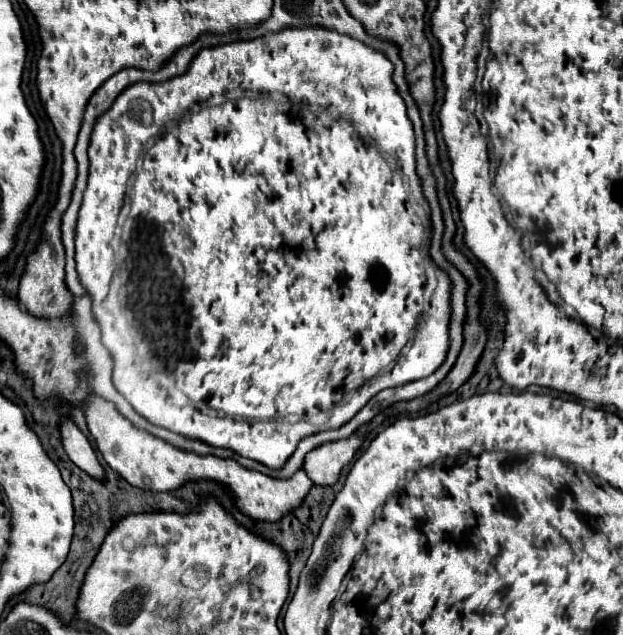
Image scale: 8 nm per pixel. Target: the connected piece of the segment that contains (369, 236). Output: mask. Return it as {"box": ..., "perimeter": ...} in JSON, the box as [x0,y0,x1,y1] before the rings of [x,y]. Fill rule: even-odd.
{"box":[74,26,452,470],"perimeter":[[[310,26],[310,28],[284,28],[284,30],[280,30],[280,32],[270,32],[270,34],[266,34],[266,36],[262,36],[262,38],[256,38],[256,40],[240,40],[240,42],[232,42],[232,44],[220,44],[220,46],[214,46],[214,48],[204,48],[204,50],[202,50],[202,52],[200,52],[200,56],[196,56],[196,58],[194,58],[194,60],[192,60],[192,62],[190,62],[190,64],[188,64],[188,70],[186,70],[186,72],[184,72],[184,74],[182,74],[182,76],[174,76],[174,78],[170,78],[170,80],[166,80],[166,82],[154,82],[154,84],[152,84],[152,82],[136,82],[136,84],[130,84],[130,86],[128,86],[128,88],[124,88],[124,92],[120,92],[120,94],[118,94],[118,98],[116,98],[116,100],[114,100],[114,104],[112,104],[112,106],[110,106],[110,110],[106,110],[106,112],[104,112],[104,114],[102,114],[102,116],[98,116],[98,120],[96,120],[96,122],[94,122],[94,130],[92,130],[92,134],[90,134],[90,146],[88,146],[88,162],[90,162],[90,166],[88,166],[88,184],[86,184],[86,190],[84,190],[84,198],[82,198],[82,206],[80,206],[80,212],[78,212],[78,222],[76,222],[76,236],[74,236],[74,244],[76,244],[76,272],[78,272],[78,278],[80,278],[80,284],[82,284],[82,286],[84,286],[84,290],[86,290],[86,292],[88,292],[88,288],[86,288],[86,286],[90,286],[90,288],[92,288],[92,286],[100,286],[100,284],[98,284],[98,282],[102,282],[102,280],[100,280],[100,278],[104,278],[104,276],[110,276],[110,278],[112,278],[112,280],[114,280],[114,274],[116,274],[116,252],[118,252],[118,248],[122,248],[122,246],[120,246],[120,239],[115,239],[115,237],[114,237],[114,236],[115,236],[115,235],[114,235],[114,228],[116,228],[116,218],[118,218],[118,212],[120,212],[120,208],[122,208],[122,202],[124,202],[124,204],[123,204],[123,206],[124,206],[124,208],[125,208],[125,206],[126,206],[126,207],[127,207],[127,206],[129,206],[129,207],[128,207],[128,208],[129,208],[129,211],[128,211],[128,214],[126,214],[126,213],[124,213],[124,212],[123,212],[123,213],[122,213],[122,217],[123,217],[123,214],[124,214],[124,217],[125,217],[125,224],[126,224],[126,230],[130,230],[130,240],[128,240],[128,242],[126,242],[126,258],[130,258],[130,262],[132,262],[132,264],[136,264],[136,268],[140,268],[140,262],[142,262],[142,266],[144,266],[144,260],[148,260],[148,254],[150,254],[150,252],[170,252],[170,280],[168,280],[168,278],[162,278],[162,282],[164,282],[164,280],[166,280],[166,286],[170,286],[170,284],[174,284],[174,302],[172,302],[172,316],[174,316],[174,326],[178,326],[178,318],[180,318],[180,322],[182,322],[182,326],[184,326],[184,332],[186,332],[186,344],[184,344],[184,352],[182,352],[182,356],[180,356],[180,360],[176,360],[176,362],[174,362],[174,358],[158,358],[158,360],[160,360],[160,362],[162,362],[162,364],[164,364],[164,366],[166,366],[166,368],[168,368],[168,370],[170,370],[170,360],[172,360],[172,364],[174,364],[174,370],[172,370],[172,372],[166,372],[166,370],[164,370],[164,369],[162,369],[162,368],[158,368],[158,364],[154,364],[154,366],[152,366],[152,364],[148,364],[148,360],[142,360],[142,358],[140,358],[140,360],[138,360],[138,358],[134,358],[134,350],[132,350],[132,348],[130,348],[130,346],[128,346],[128,344],[126,344],[126,342],[124,342],[124,340],[122,340],[122,336],[120,336],[120,334],[118,334],[118,330],[116,330],[116,328],[114,328],[114,324],[122,324],[122,328],[126,328],[126,324],[134,324],[134,328],[138,328],[138,332],[142,332],[142,324],[146,324],[146,320],[154,320],[154,316],[158,316],[158,312],[162,312],[162,308],[166,308],[166,300],[158,300],[158,292],[154,292],[154,296],[150,296],[150,300],[142,300],[142,304],[138,304],[138,308],[126,308],[126,312],[122,312],[122,310],[124,310],[124,308],[122,308],[122,306],[120,306],[120,308],[118,308],[118,310],[114,310],[114,296],[112,296],[112,282],[110,282],[110,286],[108,286],[108,292],[106,292],[106,298],[104,298],[104,302],[102,302],[102,308],[100,308],[100,306],[98,306],[98,308],[96,308],[96,312],[92,312],[92,314],[94,314],[94,320],[96,320],[96,324],[98,324],[98,326],[100,326],[100,332],[102,332],[102,344],[104,344],[104,346],[106,346],[106,348],[108,348],[108,352],[110,352],[110,354],[112,354],[112,358],[114,358],[114,372],[112,372],[112,382],[114,382],[114,388],[116,388],[116,390],[118,390],[118,392],[120,392],[120,394],[122,394],[122,396],[124,396],[124,398],[126,398],[126,400],[128,400],[128,402],[130,402],[130,406],[132,406],[132,408],[134,408],[134,410],[136,410],[136,412],[138,412],[138,414],[140,414],[140,416],[144,416],[144,418],[146,418],[146,420],[148,420],[148,422],[150,422],[150,424],[154,424],[154,426],[162,426],[162,428],[166,428],[166,430],[170,430],[170,432],[176,432],[176,434],[182,434],[182,436],[186,436],[186,438],[192,438],[192,440],[200,440],[200,442],[204,442],[204,444],[210,444],[210,446],[220,446],[220,448],[228,448],[228,450],[234,450],[234,452],[236,452],[236,454],[238,454],[238,456],[244,456],[244,458],[250,458],[250,460],[256,460],[256,462],[260,462],[260,464],[264,464],[264,466],[268,466],[268,468],[276,468],[276,470],[280,470],[280,468],[282,468],[282,466],[284,466],[284,464],[286,464],[286,460],[288,460],[288,458],[290,458],[290,456],[292,456],[292,452],[294,452],[294,450],[296,450],[296,446],[298,446],[298,442],[300,442],[300,440],[302,440],[302,438],[306,438],[306,436],[310,436],[310,434],[316,434],[316,433],[318,433],[318,432],[320,432],[320,431],[323,431],[323,430],[326,430],[326,428],[340,428],[340,426],[342,426],[342,424],[346,424],[346,422],[348,422],[348,420],[350,420],[350,418],[354,418],[354,416],[356,416],[356,414],[358,414],[358,412],[360,412],[360,410],[362,410],[362,408],[364,408],[364,406],[366,406],[366,404],[368,404],[368,400],[370,400],[370,398],[372,398],[372,396],[374,396],[374,394],[378,394],[378,392],[380,392],[380,390],[386,390],[386,388],[394,388],[394,386],[402,386],[402,384],[406,384],[406,382],[412,382],[412,380],[418,380],[418,378],[426,378],[426,376],[430,376],[430,374],[432,374],[432,372],[434,372],[434,370],[436,370],[436,368],[438,368],[438,366],[440,366],[440,364],[442,364],[442,362],[444,362],[444,360],[446,360],[446,352],[448,352],[448,348],[450,348],[450,332],[448,332],[448,326],[450,326],[450,318],[452,318],[452,304],[450,304],[450,298],[452,298],[452,280],[450,280],[450,276],[448,276],[448,274],[446,274],[446,272],[444,272],[444,270],[440,270],[440,268],[439,268],[439,267],[436,267],[436,268],[438,268],[438,270],[436,270],[436,274],[437,274],[437,275],[436,275],[436,279],[437,279],[437,286],[436,286],[436,289],[435,289],[435,291],[434,291],[434,293],[433,293],[433,295],[432,295],[432,297],[431,297],[431,298],[430,298],[430,299],[429,299],[429,300],[428,300],[428,301],[426,301],[426,300],[425,300],[425,299],[424,299],[424,296],[423,296],[423,288],[424,288],[424,284],[426,284],[426,274],[424,274],[424,266],[422,266],[422,261],[430,261],[430,262],[431,262],[431,258],[430,258],[430,255],[429,255],[429,249],[428,249],[428,248],[429,248],[429,245],[430,245],[430,241],[431,241],[431,234],[432,234],[432,233],[431,233],[431,232],[432,232],[432,231],[431,231],[431,224],[430,224],[430,208],[429,208],[429,205],[428,205],[428,202],[426,202],[426,198],[424,198],[424,194],[422,194],[422,180],[420,180],[420,176],[418,176],[418,174],[416,174],[416,152],[414,152],[414,150],[416,150],[416,136],[414,136],[414,126],[412,126],[412,122],[410,122],[410,118],[408,118],[408,114],[406,114],[406,104],[404,104],[404,98],[402,98],[402,96],[400,96],[400,94],[398,94],[398,88],[396,88],[396,84],[394,84],[394,80],[392,80],[392,72],[394,72],[394,64],[392,64],[392,62],[390,62],[390,60],[388,60],[388,58],[386,58],[386,56],[384,56],[384,54],[382,54],[382,52],[378,52],[378,50],[374,50],[374,48],[370,48],[370,46],[366,46],[366,44],[362,44],[362,42],[360,42],[360,40],[354,40],[354,38],[350,38],[350,36],[346,36],[346,34],[340,34],[340,32],[336,32],[336,30],[328,30],[328,28],[322,28],[322,26]],[[234,88],[242,88],[242,90],[256,90],[256,92],[284,92],[284,94],[286,94],[286,98],[282,98],[282,100],[274,100],[274,98],[270,98],[270,96],[258,96],[258,98],[238,98],[238,100],[226,100],[226,102],[224,102],[224,104],[220,104],[220,106],[202,106],[202,108],[200,108],[200,110],[190,110],[190,112],[186,112],[186,108],[190,108],[190,106],[192,106],[192,104],[198,104],[198,100],[202,100],[202,102],[204,102],[204,100],[206,100],[206,98],[210,98],[210,96],[212,96],[212,92],[230,92],[230,90],[234,90]],[[178,114],[184,114],[184,115],[183,115],[183,116],[181,116],[181,117],[180,117],[180,119],[179,119],[179,120],[178,120],[178,121],[177,121],[177,122],[175,122],[175,123],[172,123],[172,124],[171,124],[171,125],[169,125],[169,126],[168,126],[168,127],[166,127],[166,128],[165,128],[165,129],[163,129],[163,130],[162,130],[162,128],[164,128],[164,126],[166,126],[166,124],[170,124],[170,120],[176,120],[176,116],[178,116]],[[146,142],[147,142],[147,143],[154,143],[154,144],[152,144],[152,146],[150,146],[150,148],[148,148],[148,149],[145,149],[145,148],[143,148],[143,146],[142,146],[142,144],[146,144]],[[104,310],[106,310],[106,312],[108,312],[108,314],[110,314],[110,316],[112,316],[112,322],[114,322],[114,324],[104,324]],[[118,314],[122,314],[122,316],[126,316],[126,320],[118,320]]]}

